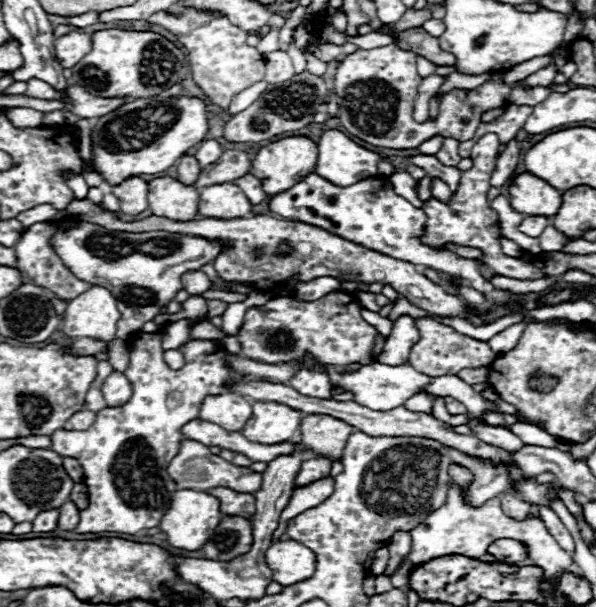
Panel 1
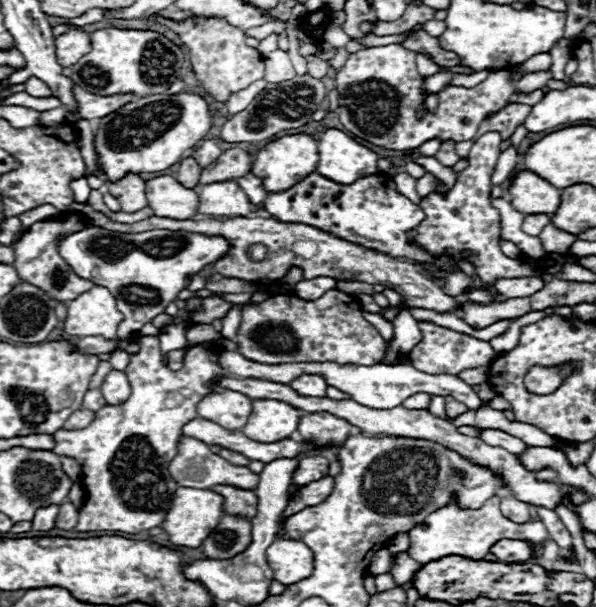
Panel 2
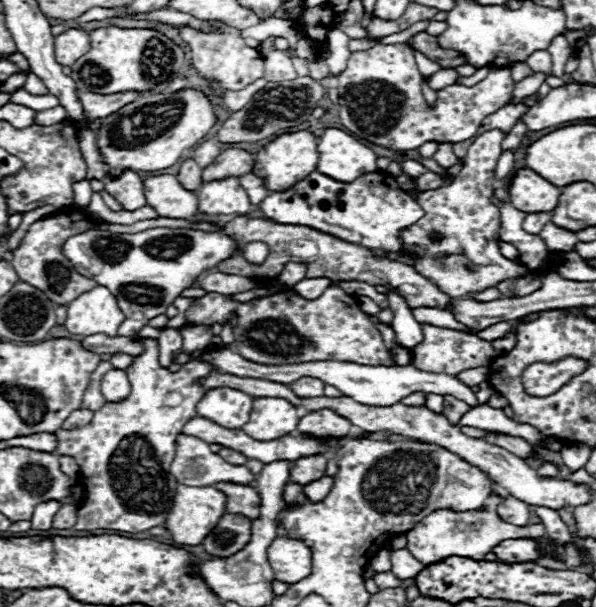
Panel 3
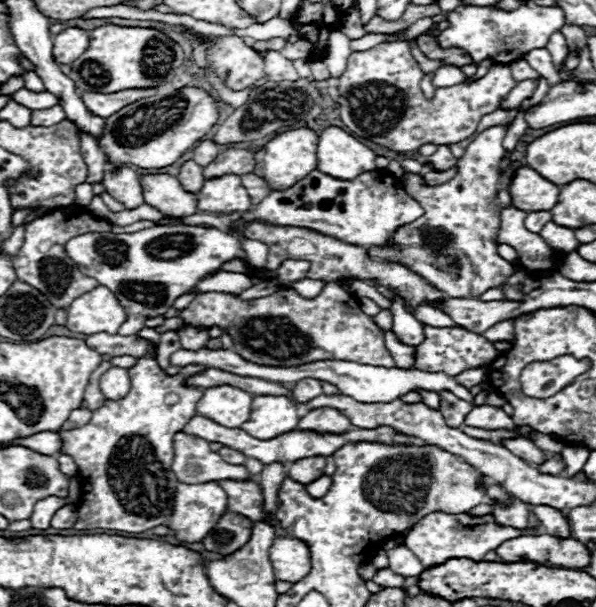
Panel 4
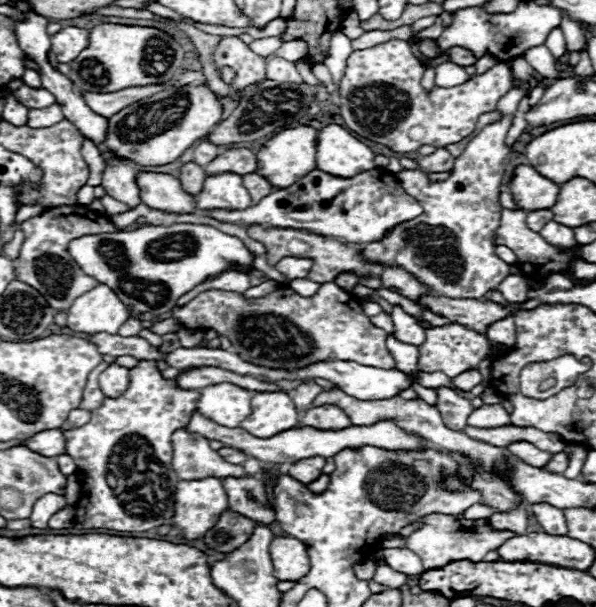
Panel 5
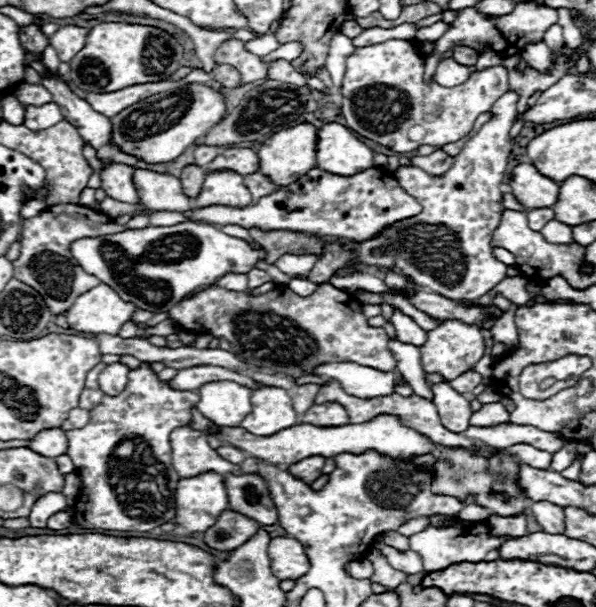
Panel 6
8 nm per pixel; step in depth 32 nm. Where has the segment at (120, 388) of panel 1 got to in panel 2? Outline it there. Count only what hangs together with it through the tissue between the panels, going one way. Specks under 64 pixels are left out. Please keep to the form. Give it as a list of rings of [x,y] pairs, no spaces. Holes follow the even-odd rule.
[[[112,370],[102,382],[102,396],[108,404],[120,404],[128,398],[130,394],[130,382],[124,372]]]

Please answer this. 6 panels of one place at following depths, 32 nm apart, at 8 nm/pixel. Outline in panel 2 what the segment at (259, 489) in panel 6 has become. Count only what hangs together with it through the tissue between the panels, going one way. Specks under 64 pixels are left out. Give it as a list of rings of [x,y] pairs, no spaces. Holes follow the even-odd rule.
[[[216,486],[214,492],[224,496],[226,514],[242,514],[246,518],[254,518],[258,514],[258,496],[254,490],[240,490],[234,486]]]

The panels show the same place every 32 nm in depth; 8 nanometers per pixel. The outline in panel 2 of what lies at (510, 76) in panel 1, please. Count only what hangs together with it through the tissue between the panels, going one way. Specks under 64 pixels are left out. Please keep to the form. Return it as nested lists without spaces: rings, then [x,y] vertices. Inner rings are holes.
[[[542,52],[542,54],[534,54],[532,58],[528,58],[522,66],[524,66],[524,70],[526,70],[526,72],[548,70],[548,68],[552,66],[552,60],[550,60],[550,54],[548,54],[548,52]]]

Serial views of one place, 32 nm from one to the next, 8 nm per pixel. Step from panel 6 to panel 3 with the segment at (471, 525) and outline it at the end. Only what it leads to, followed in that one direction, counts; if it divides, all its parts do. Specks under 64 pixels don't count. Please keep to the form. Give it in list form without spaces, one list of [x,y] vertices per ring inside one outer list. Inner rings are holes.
[[[490,498],[486,502],[488,510],[486,512],[452,512],[452,510],[436,510],[428,514],[420,524],[416,524],[412,530],[406,532],[408,538],[408,550],[414,554],[416,560],[420,560],[424,566],[442,562],[446,556],[464,556],[472,560],[484,560],[484,556],[492,550],[492,546],[498,546],[502,540],[508,538],[540,538],[546,536],[542,524],[532,524],[532,526],[512,526],[506,524],[498,518],[496,508],[500,500]]]

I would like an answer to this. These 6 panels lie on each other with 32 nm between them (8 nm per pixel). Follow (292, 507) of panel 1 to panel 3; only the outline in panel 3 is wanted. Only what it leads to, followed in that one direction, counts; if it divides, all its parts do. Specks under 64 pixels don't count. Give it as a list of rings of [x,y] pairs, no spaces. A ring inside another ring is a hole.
[[[322,476],[320,480],[314,480],[314,482],[306,484],[304,486],[304,494],[310,500],[324,500],[326,494],[330,492],[330,486],[332,486],[332,478],[330,476]]]

